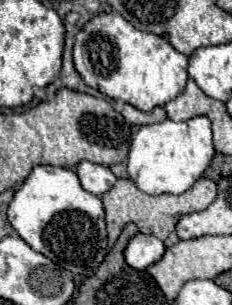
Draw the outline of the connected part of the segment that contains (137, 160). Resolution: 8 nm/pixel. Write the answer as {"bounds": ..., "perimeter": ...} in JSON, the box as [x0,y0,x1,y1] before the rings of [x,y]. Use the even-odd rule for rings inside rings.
{"bounds":[127,116,215,194],"perimeter":[[[195,116],[183,122],[165,120],[161,124],[147,124],[139,128],[129,148],[127,172],[145,194],[183,194],[199,176],[203,176],[213,156],[215,146],[211,136],[211,120],[207,116]]]}

